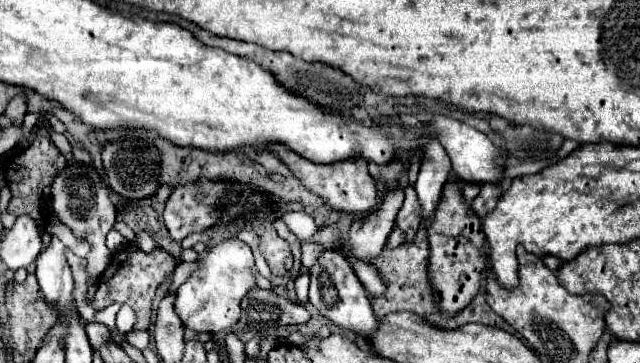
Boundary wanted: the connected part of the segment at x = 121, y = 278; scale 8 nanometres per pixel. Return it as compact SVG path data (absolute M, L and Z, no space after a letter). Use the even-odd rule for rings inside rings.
M132 245L132 249L134 249L134 257L128 263L122 263L118 257L114 257L110 267L104 271L104 275L98 281L98 291L94 295L96 299L92 301L92 307L100 311L112 303L126 303L136 311L136 327L134 329L148 329L156 287L162 283L162 279L168 273L174 271L176 259L162 249L154 249L152 253L144 253L142 249L138 249L134 245Z

